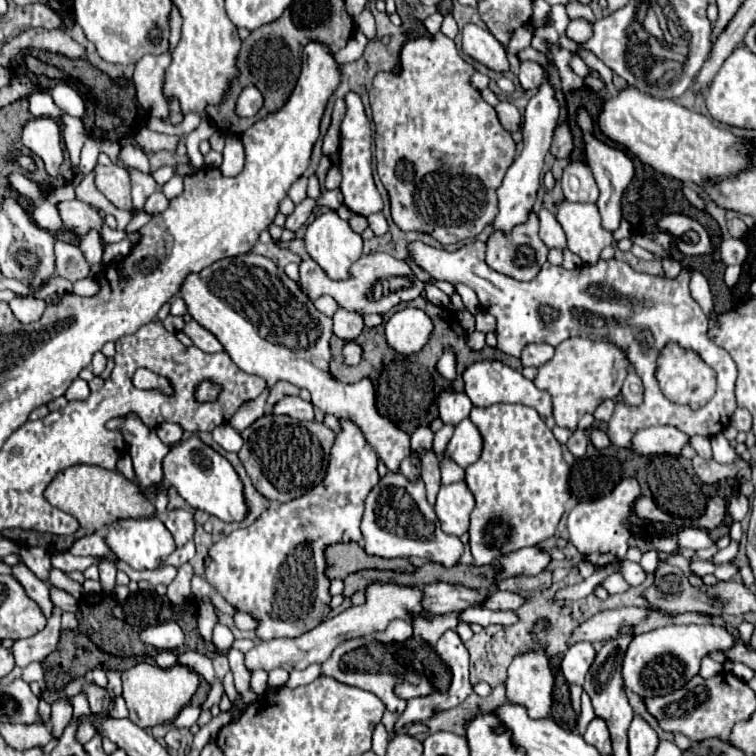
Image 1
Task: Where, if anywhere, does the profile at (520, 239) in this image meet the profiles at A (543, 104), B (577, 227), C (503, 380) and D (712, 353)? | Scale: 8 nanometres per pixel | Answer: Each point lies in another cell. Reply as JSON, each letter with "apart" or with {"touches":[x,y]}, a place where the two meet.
{"A":{"touches":[514,227]},"B":"apart","C":"apart","D":{"touches":[505,274]}}

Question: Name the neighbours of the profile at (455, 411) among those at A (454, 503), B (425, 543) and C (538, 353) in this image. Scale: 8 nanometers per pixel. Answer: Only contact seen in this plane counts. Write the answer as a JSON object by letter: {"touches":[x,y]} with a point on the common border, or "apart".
{"A":"apart","B":"apart","C":"apart"}

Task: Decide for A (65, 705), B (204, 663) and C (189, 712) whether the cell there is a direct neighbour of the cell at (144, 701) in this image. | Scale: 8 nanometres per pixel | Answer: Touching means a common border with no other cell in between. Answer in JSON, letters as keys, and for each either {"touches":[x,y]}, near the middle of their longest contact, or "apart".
{"A":"apart","B":{"touches":[192,670]},"C":{"touches":[179,712]}}

